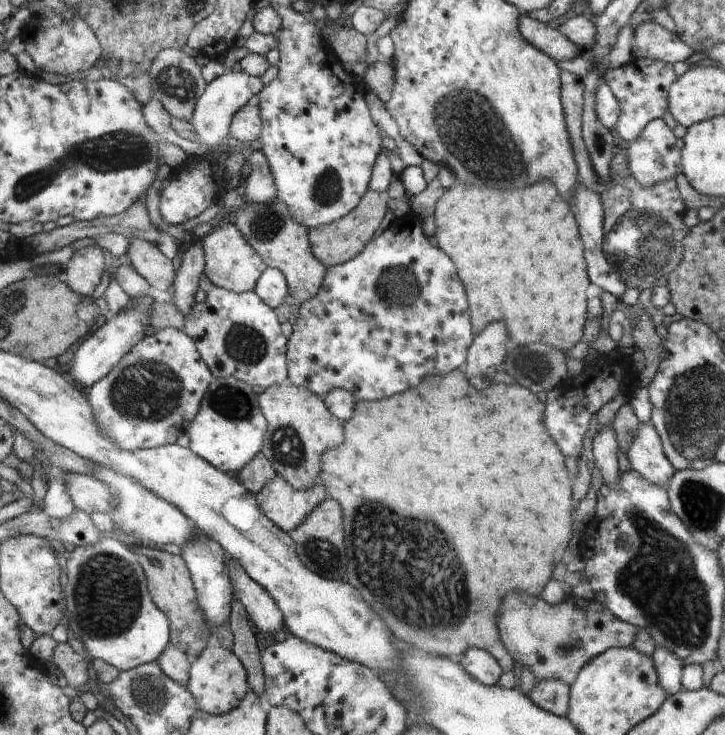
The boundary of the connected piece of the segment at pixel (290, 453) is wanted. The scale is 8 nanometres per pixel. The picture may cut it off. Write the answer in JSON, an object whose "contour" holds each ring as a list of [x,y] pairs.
{"contour":[[[292,383],[269,386],[261,393],[260,399],[262,412],[266,414],[266,418],[270,418],[270,434],[266,434],[266,446],[262,446],[261,453],[272,463],[276,475],[285,478],[295,489],[312,488],[319,481],[320,455],[345,442],[345,434],[342,434],[338,418],[325,405],[324,398]]]}

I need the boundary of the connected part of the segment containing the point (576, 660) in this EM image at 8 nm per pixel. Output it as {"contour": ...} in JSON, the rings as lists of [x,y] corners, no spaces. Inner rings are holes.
{"contour":[[[514,592],[514,594],[510,594],[510,598],[506,598],[506,606],[502,606],[502,614],[498,616],[498,628],[506,650],[538,681],[556,679],[568,686],[576,680],[581,668],[586,666],[595,656],[614,647],[632,646],[638,633],[637,627],[628,621],[619,619],[608,606],[602,606],[594,598],[581,599],[576,595],[568,594],[562,602],[551,605],[542,598],[538,600],[528,594],[522,596],[522,592]]]}

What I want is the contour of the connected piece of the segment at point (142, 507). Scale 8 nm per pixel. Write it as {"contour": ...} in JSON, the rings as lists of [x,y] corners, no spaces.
{"contour":[[[96,464],[98,467],[94,469],[94,476],[110,485],[117,496],[117,504],[113,506],[111,516],[113,521],[119,523],[124,530],[131,530],[142,536],[144,540],[151,540],[158,544],[174,543],[180,547],[198,536],[200,530],[181,508],[158,496],[154,491],[148,490],[145,486],[140,486],[140,483],[133,478],[124,476],[116,469]]]}

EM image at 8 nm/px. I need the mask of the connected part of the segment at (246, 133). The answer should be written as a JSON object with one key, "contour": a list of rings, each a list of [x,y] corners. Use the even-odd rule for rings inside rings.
{"contour":[[[254,96],[234,117],[230,136],[242,142],[258,140],[262,128],[264,122],[260,113],[260,98]]]}

